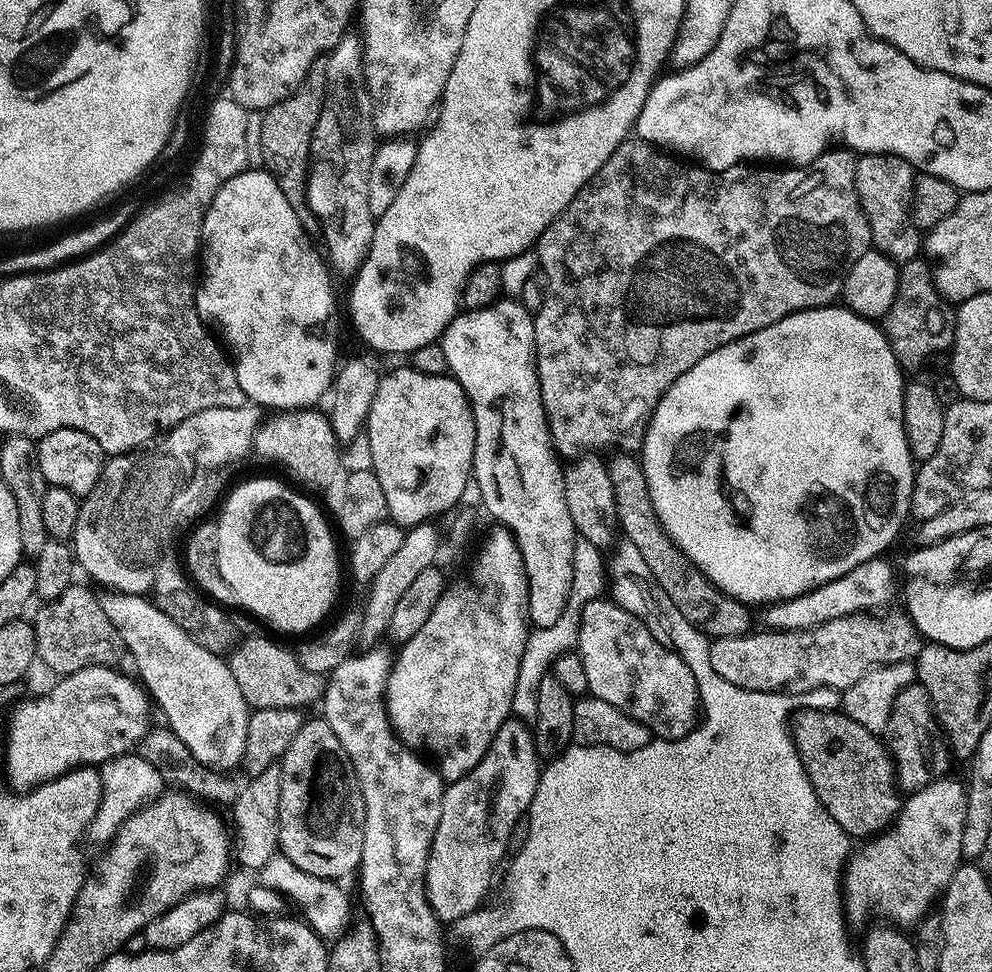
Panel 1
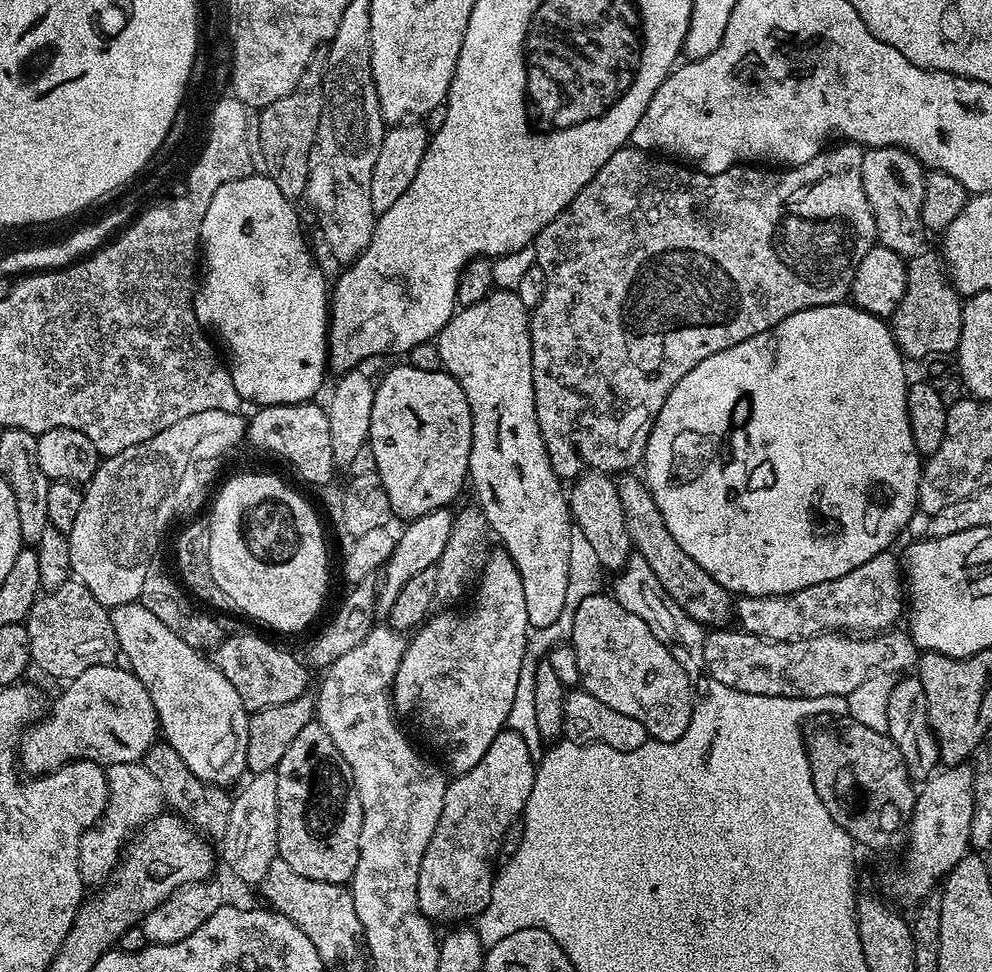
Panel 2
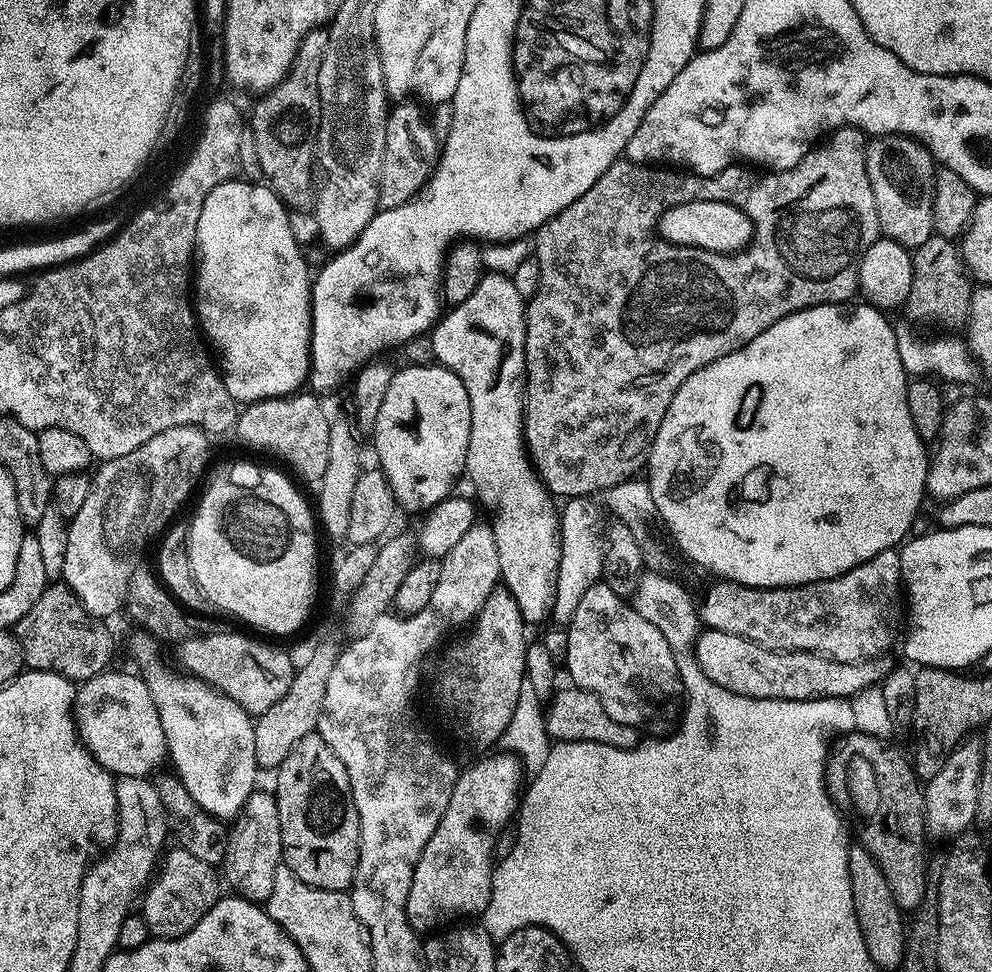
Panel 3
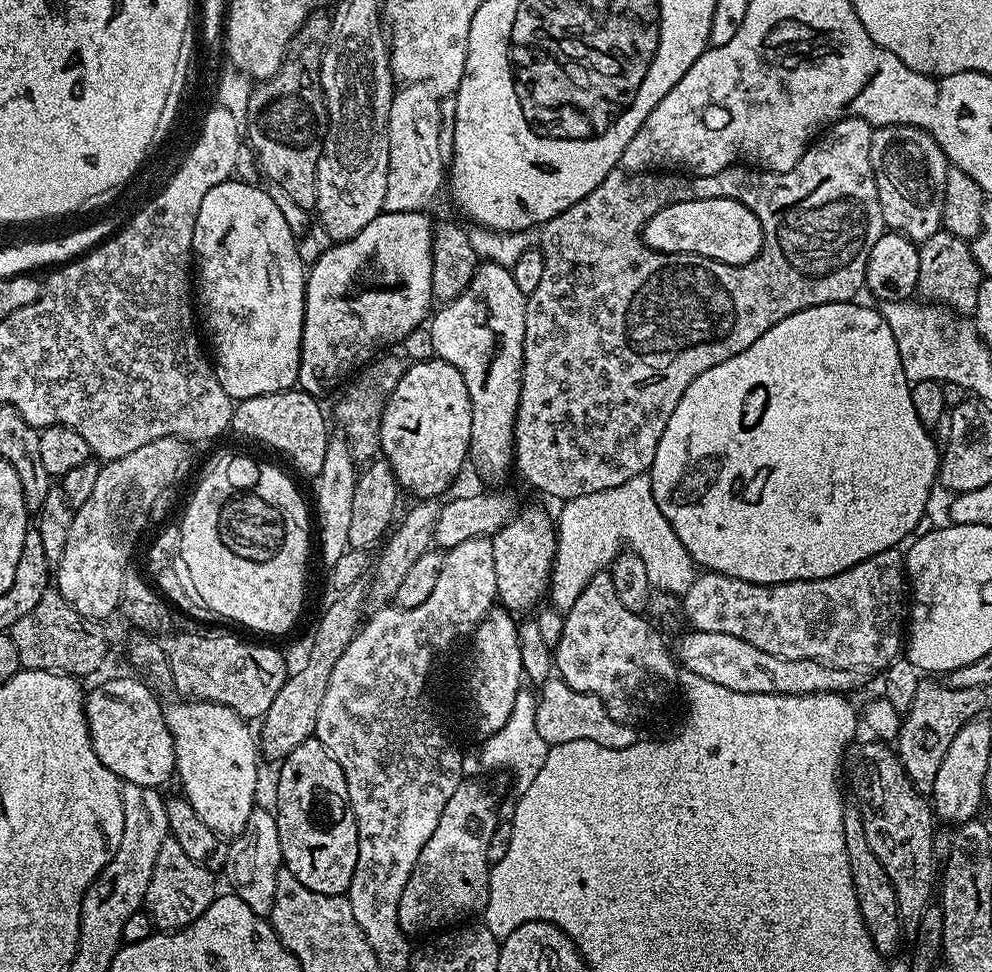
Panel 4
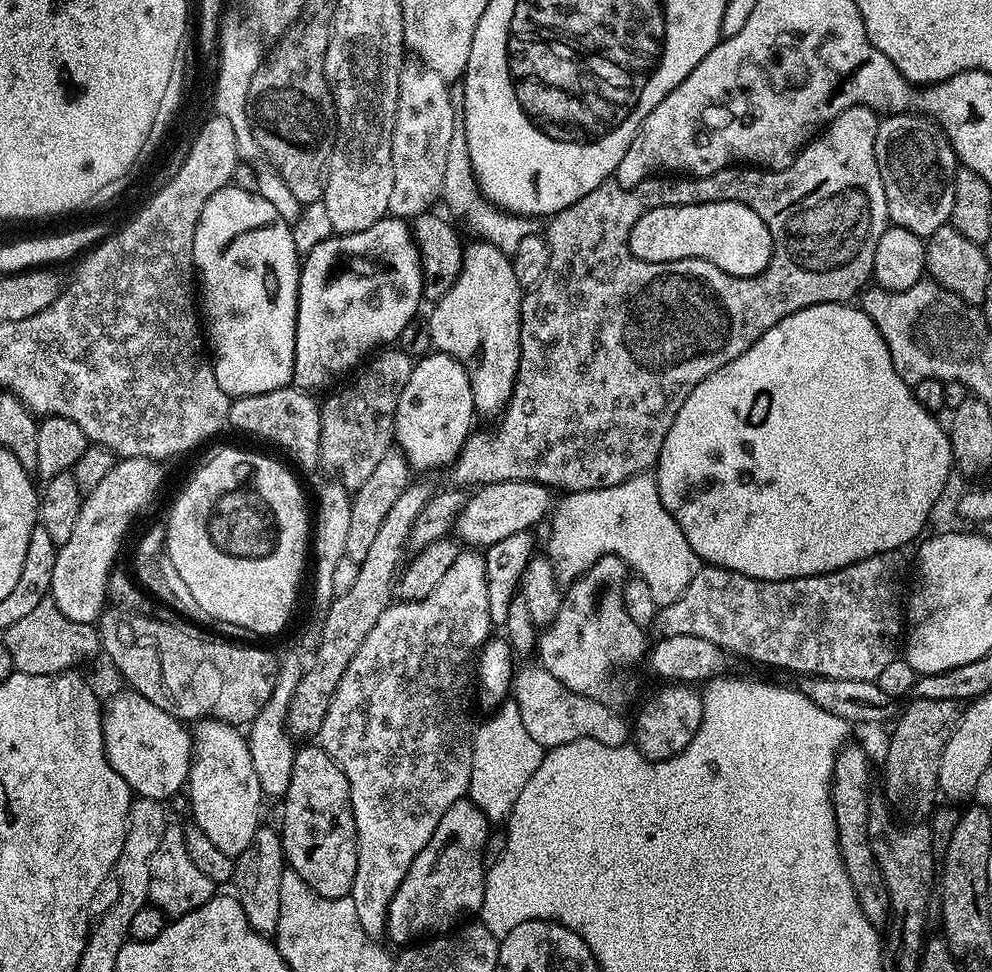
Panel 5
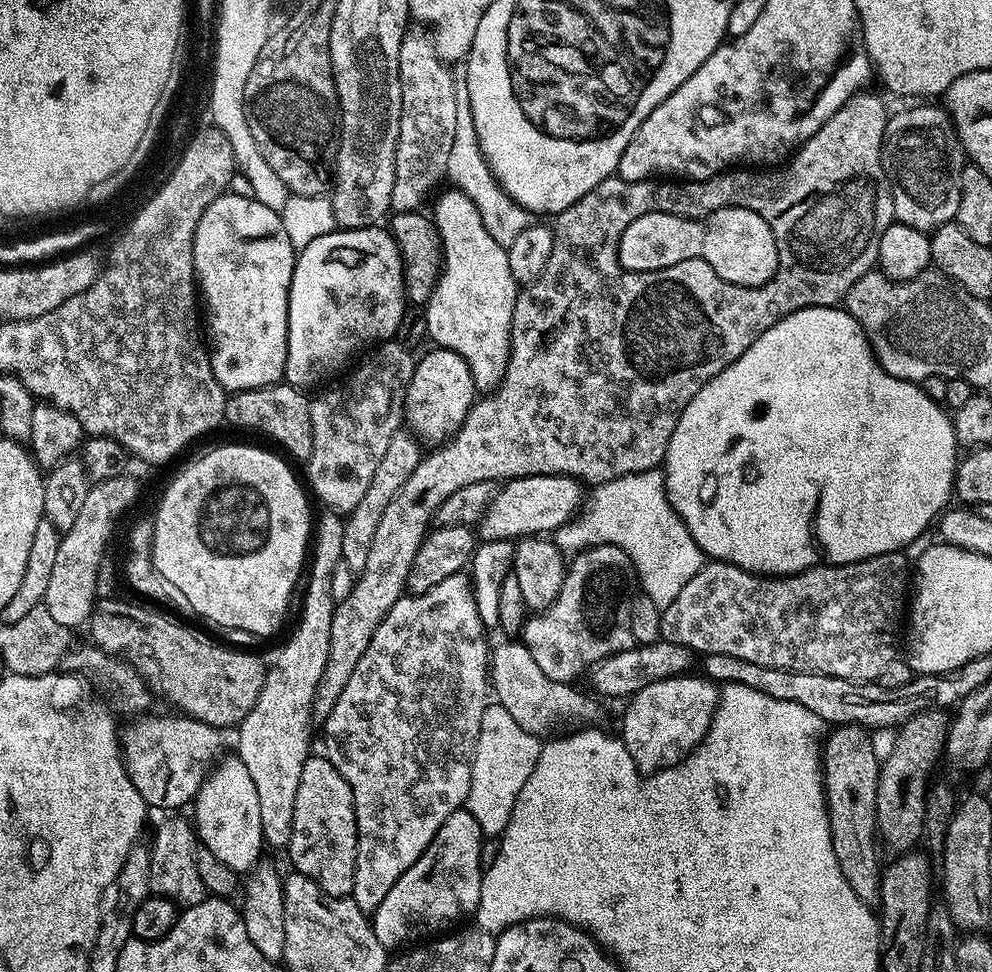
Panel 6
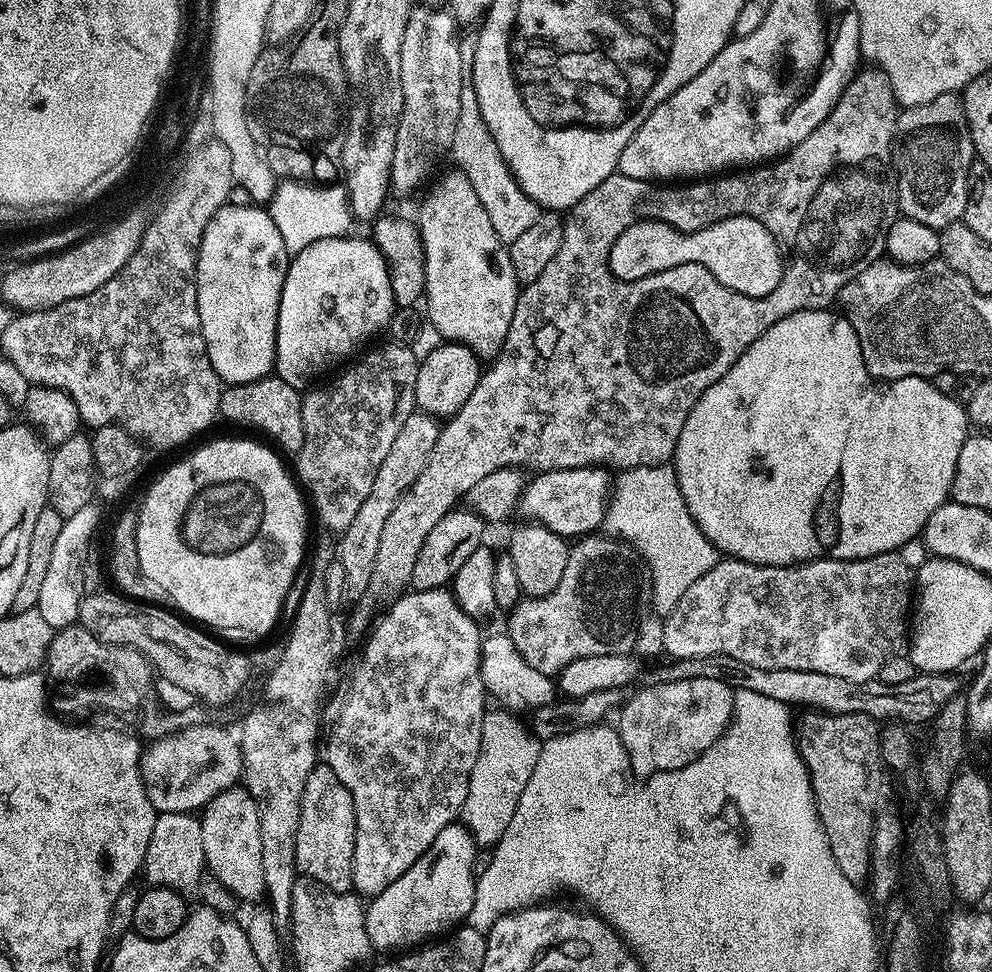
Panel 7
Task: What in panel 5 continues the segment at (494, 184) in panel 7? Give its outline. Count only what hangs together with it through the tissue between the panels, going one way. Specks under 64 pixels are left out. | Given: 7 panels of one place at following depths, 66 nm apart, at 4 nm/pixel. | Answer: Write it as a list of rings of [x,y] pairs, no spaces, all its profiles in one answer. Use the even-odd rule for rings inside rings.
[[[460,126],[454,130],[454,138],[450,138],[450,150],[446,150],[446,170],[442,177],[440,195],[442,204],[468,223],[468,228],[476,235],[473,237],[477,241],[494,246],[503,252],[510,254],[518,250],[518,246],[524,239],[541,235],[542,224],[539,219],[530,216],[515,216],[513,212],[505,212],[503,208],[496,207],[491,200],[487,200],[480,193],[466,146],[466,134]]]

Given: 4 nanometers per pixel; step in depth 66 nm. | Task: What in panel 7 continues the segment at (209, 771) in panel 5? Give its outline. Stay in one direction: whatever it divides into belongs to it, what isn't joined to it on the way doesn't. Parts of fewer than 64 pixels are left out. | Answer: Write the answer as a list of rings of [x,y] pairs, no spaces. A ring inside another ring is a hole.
[[[235,786],[219,792],[209,804],[202,809],[200,816],[202,826],[202,850],[207,871],[218,878],[220,882],[234,895],[237,901],[256,900],[265,895],[264,871],[262,870],[262,830],[258,818],[258,806],[247,788]]]

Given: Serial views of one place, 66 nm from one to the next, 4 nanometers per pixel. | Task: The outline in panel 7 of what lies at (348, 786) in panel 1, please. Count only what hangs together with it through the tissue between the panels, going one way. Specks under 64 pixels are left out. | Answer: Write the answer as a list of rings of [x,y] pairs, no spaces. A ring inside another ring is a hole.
[[[317,763],[306,782],[302,814],[298,822],[297,869],[329,892],[352,892],[352,867],[356,841],[356,815],[350,790],[342,786],[338,774],[327,763]]]

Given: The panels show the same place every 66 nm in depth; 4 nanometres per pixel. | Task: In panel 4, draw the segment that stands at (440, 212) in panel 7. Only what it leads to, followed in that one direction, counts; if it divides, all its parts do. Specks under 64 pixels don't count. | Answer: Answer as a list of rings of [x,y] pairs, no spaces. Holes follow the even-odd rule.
[[[481,263],[468,289],[439,309],[430,327],[436,356],[462,374],[470,394],[470,464],[496,480],[514,464],[516,411],[524,369],[526,297],[514,283],[509,269]],[[436,316],[436,317],[435,317]]]

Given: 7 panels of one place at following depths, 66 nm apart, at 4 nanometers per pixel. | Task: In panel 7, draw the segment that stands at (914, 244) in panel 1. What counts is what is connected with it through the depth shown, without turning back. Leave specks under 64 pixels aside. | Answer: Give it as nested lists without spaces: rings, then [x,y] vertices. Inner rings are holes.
[[[947,92],[934,98],[934,102],[903,109],[896,118],[896,138],[892,146],[896,193],[900,199],[899,211],[905,216],[914,218],[914,222],[926,222],[926,226],[937,230],[943,230],[961,219],[966,210],[970,166],[975,156],[976,147],[964,113],[964,102],[957,93]]]

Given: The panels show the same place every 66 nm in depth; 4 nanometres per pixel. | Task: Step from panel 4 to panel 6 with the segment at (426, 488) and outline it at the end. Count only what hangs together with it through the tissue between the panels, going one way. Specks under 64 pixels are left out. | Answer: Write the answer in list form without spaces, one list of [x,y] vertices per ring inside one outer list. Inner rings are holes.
[[[439,346],[431,350],[433,352],[428,352],[416,360],[416,369],[406,390],[404,419],[407,427],[418,434],[425,445],[439,446],[456,435],[477,399],[478,389],[470,374],[470,366],[466,366],[458,353]]]

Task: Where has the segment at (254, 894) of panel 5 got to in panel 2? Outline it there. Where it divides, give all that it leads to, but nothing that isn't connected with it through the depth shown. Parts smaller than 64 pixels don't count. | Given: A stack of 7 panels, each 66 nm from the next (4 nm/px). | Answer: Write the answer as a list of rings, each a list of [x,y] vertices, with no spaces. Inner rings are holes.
[[[271,771],[265,772],[262,778],[249,781],[237,796],[231,797],[228,816],[226,812],[228,829],[224,832],[224,864],[242,883],[260,886],[266,878],[266,870],[278,859],[278,778],[275,771]]]

